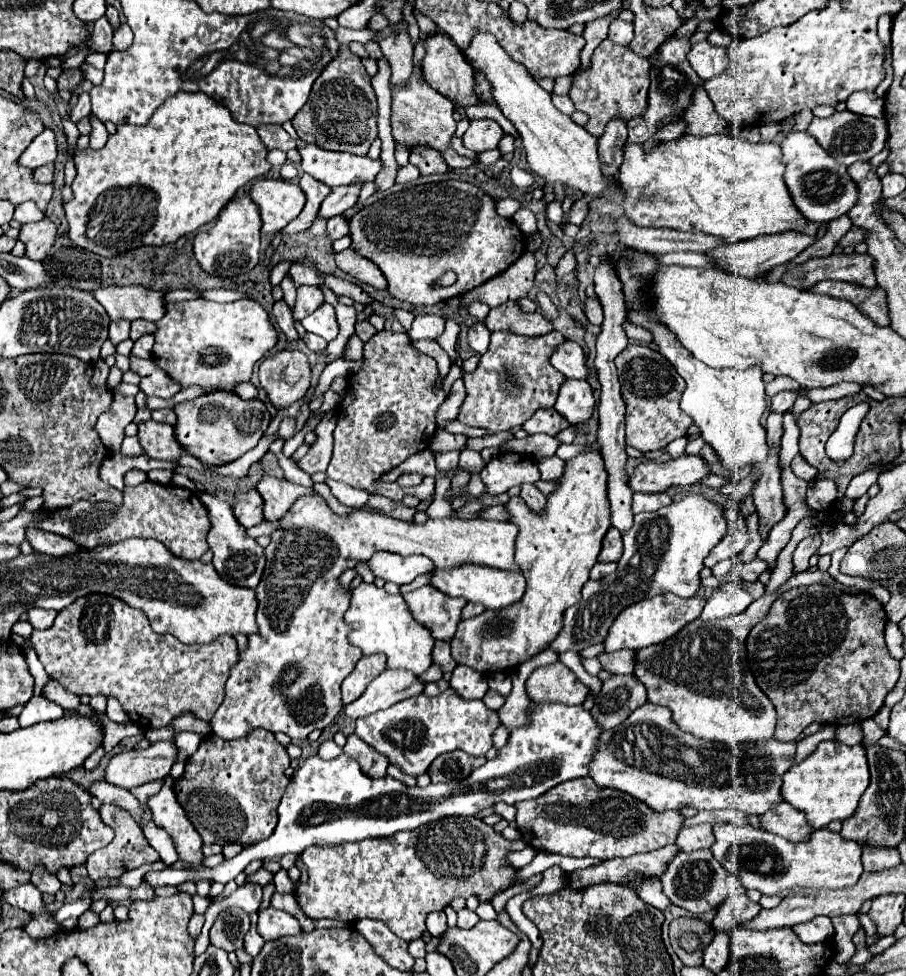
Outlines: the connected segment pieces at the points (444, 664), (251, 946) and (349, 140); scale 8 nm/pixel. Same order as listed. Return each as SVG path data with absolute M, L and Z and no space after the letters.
M437 641L435 649L433 649L433 663L437 663L443 671L453 671L455 669L455 661L451 657L451 647L445 641Z
M249 914L251 927L244 938L244 949L252 957L255 958L265 944L264 939L257 932L258 914Z
M343 45L337 57L321 71L313 83L313 91L305 109L293 117L293 127L305 143L313 143L327 151L347 151L367 155L369 145L377 137L377 99L361 59Z

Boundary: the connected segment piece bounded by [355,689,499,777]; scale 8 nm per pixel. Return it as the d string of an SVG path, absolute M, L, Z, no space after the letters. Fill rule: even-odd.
M447 689L437 697L427 697L423 693L415 695L391 705L385 711L357 719L355 733L381 755L389 757L391 763L399 765L403 773L417 777L429 769L435 757L455 749L475 757L485 755L487 749L493 747L491 737L497 727L497 711L487 709L483 701L465 701L453 689Z

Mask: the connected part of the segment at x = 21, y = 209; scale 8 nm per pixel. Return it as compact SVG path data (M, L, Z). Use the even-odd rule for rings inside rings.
M25 201L25 203L21 203L21 205L17 207L17 211L15 211L15 219L21 224L31 223L31 221L39 221L39 219L43 219L43 217L45 217L45 213L41 213L33 201Z

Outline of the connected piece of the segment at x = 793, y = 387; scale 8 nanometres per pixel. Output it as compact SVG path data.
M775 377L775 379L767 385L767 395L773 397L773 395L777 395L779 391L797 391L797 389L799 389L799 385L797 385L797 381L793 381L791 377Z

